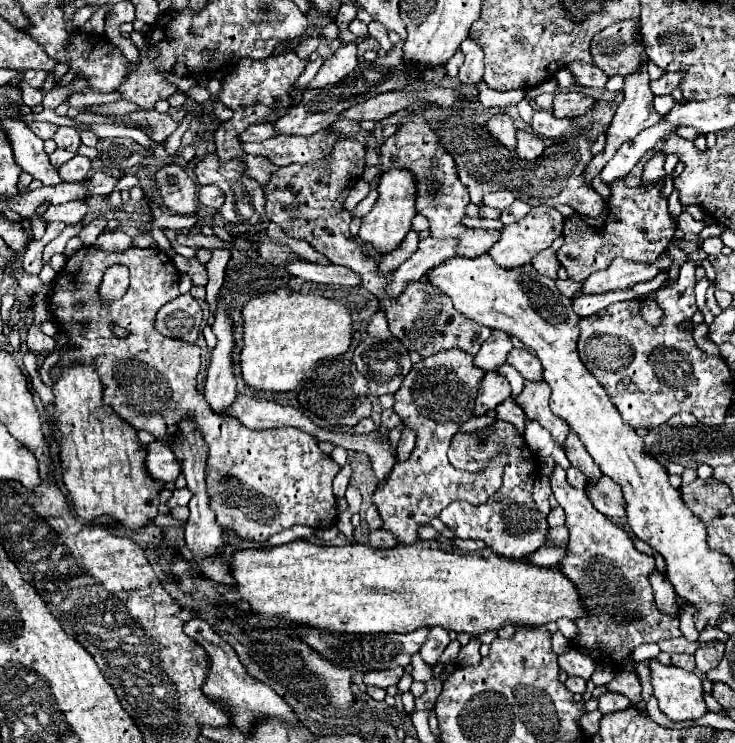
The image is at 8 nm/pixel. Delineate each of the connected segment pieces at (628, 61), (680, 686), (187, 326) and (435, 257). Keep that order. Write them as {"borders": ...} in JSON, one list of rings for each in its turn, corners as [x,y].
{"borders":[[[[623,20],[623,22],[617,22],[613,26],[607,26],[603,28],[603,32],[595,34],[593,40],[591,40],[591,58],[593,58],[593,64],[599,66],[607,76],[627,76],[627,74],[633,74],[639,64],[641,64],[641,54],[645,52],[643,44],[637,44],[633,42],[633,34],[637,32],[637,20]]],[[[653,658],[647,660],[647,666],[651,670],[653,696],[665,716],[675,722],[683,722],[697,720],[707,712],[701,678],[695,672],[659,664]]],[[[181,294],[179,298],[167,302],[159,312],[157,312],[157,322],[155,328],[169,338],[185,340],[185,342],[195,342],[199,336],[199,326],[201,326],[201,306],[191,294]]],[[[433,236],[423,238],[419,242],[419,250],[393,272],[393,282],[387,288],[389,296],[399,296],[399,292],[403,292],[407,282],[421,280],[427,270],[441,264],[443,260],[449,260],[455,254],[455,248],[457,240],[451,238],[447,240],[439,240]]]]}

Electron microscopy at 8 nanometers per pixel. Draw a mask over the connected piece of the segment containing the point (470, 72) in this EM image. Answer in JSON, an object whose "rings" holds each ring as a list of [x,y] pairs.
{"rings":[[[471,38],[461,44],[461,50],[465,54],[465,62],[459,70],[459,82],[477,86],[483,80],[483,50],[479,50]]]}

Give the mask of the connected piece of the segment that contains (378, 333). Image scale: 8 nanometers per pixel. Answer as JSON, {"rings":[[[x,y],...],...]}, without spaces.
{"rings":[[[379,310],[379,312],[371,318],[371,322],[369,322],[369,326],[367,326],[367,334],[373,336],[373,338],[389,338],[389,336],[391,336],[391,332],[387,330],[387,318],[385,318],[383,310]]]}

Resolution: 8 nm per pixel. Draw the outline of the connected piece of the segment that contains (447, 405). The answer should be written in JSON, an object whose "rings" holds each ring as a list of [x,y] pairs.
{"rings":[[[439,352],[425,358],[425,362],[415,364],[413,372],[409,372],[395,394],[393,408],[401,416],[403,424],[417,432],[417,444],[409,460],[397,462],[379,484],[379,490],[373,494],[373,504],[383,518],[383,528],[389,530],[401,544],[417,542],[417,528],[437,518],[451,502],[465,500],[471,504],[483,504],[483,500],[493,496],[501,486],[503,466],[507,462],[505,454],[489,460],[489,466],[481,474],[457,470],[447,460],[451,436],[455,436],[459,426],[473,416],[475,396],[483,376],[485,372],[473,364],[473,356],[467,352]]]}

